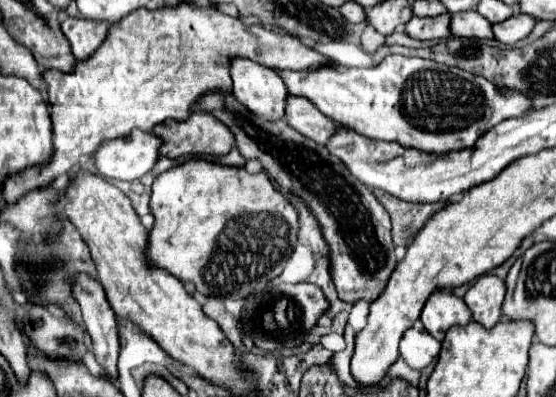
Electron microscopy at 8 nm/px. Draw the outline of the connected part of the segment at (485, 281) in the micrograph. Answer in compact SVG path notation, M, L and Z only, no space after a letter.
M481 276L465 294L465 302L473 320L485 328L493 328L501 320L501 304L505 298L505 282L497 276Z

